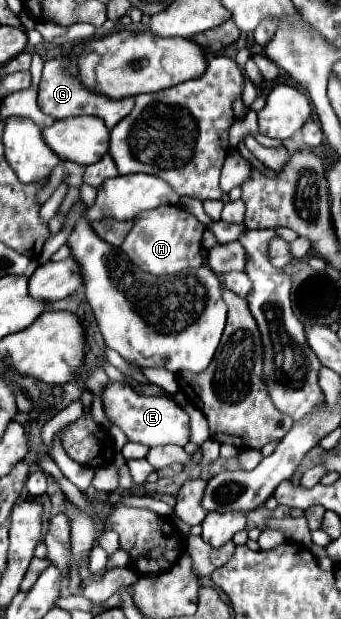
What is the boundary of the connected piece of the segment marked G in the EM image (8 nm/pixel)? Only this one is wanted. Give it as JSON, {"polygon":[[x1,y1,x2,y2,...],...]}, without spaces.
{"polygon":[[53,57,45,61,43,67,43,83,39,83,39,107,43,113,55,117,55,119,67,119,67,117,77,117,77,115,95,115,105,121,109,129,113,129,123,117,131,113,135,107,135,97,127,99,111,99,103,93,97,93,93,89,87,89,79,79,77,79,77,65,71,61,71,57]]}

